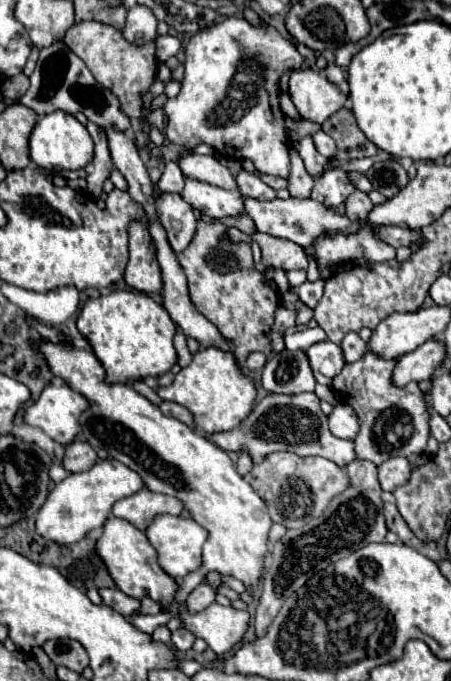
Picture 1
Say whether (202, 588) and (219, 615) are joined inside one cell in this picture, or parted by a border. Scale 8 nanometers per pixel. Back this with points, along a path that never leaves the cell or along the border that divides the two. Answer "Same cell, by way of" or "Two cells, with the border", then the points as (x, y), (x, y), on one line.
Two cells, with the border (185, 603), (191, 613), (196, 613), (201, 612), (217, 599)

